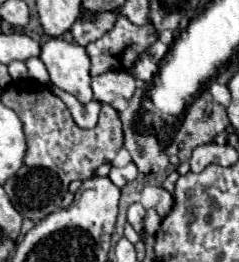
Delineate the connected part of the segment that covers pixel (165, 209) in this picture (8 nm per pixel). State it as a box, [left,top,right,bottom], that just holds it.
[157,189,173,217]

